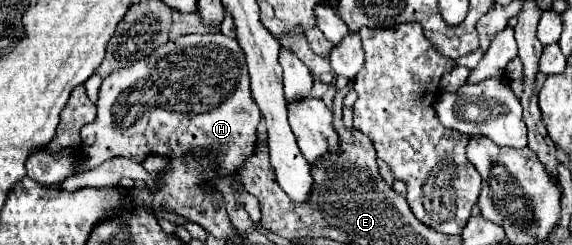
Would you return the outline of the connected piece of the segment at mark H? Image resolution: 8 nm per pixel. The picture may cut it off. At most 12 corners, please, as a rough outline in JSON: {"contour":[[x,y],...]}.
{"contour":[[184,34],[102,80],[82,156],[34,152],[60,184],[116,156],[190,154],[226,178],[262,114],[246,54]]}

